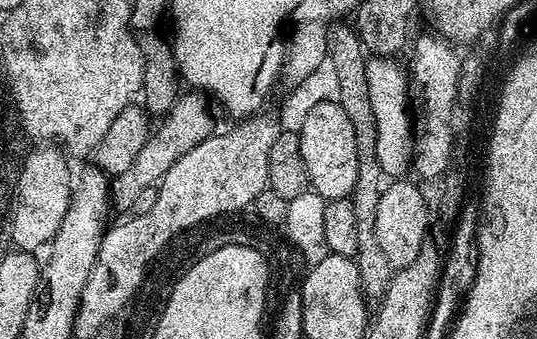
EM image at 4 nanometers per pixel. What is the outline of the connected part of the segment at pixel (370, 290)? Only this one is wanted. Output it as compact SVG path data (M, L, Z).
M340 26L333 31L328 46L329 57L334 60L334 67L339 81L338 102L342 110L346 110L346 118L350 118L350 126L354 126L354 143L358 146L358 182L354 182L354 190L350 197L356 216L356 232L358 233L358 250L354 257L360 275L360 285L369 301L383 300L388 284L392 281L394 271L388 263L386 253L378 243L378 234L374 230L374 210L378 210L378 198L390 183L388 173L382 170L382 162L378 162L378 134L374 122L374 112L370 107L370 92L366 90L366 49L360 40L360 33L355 27Z

